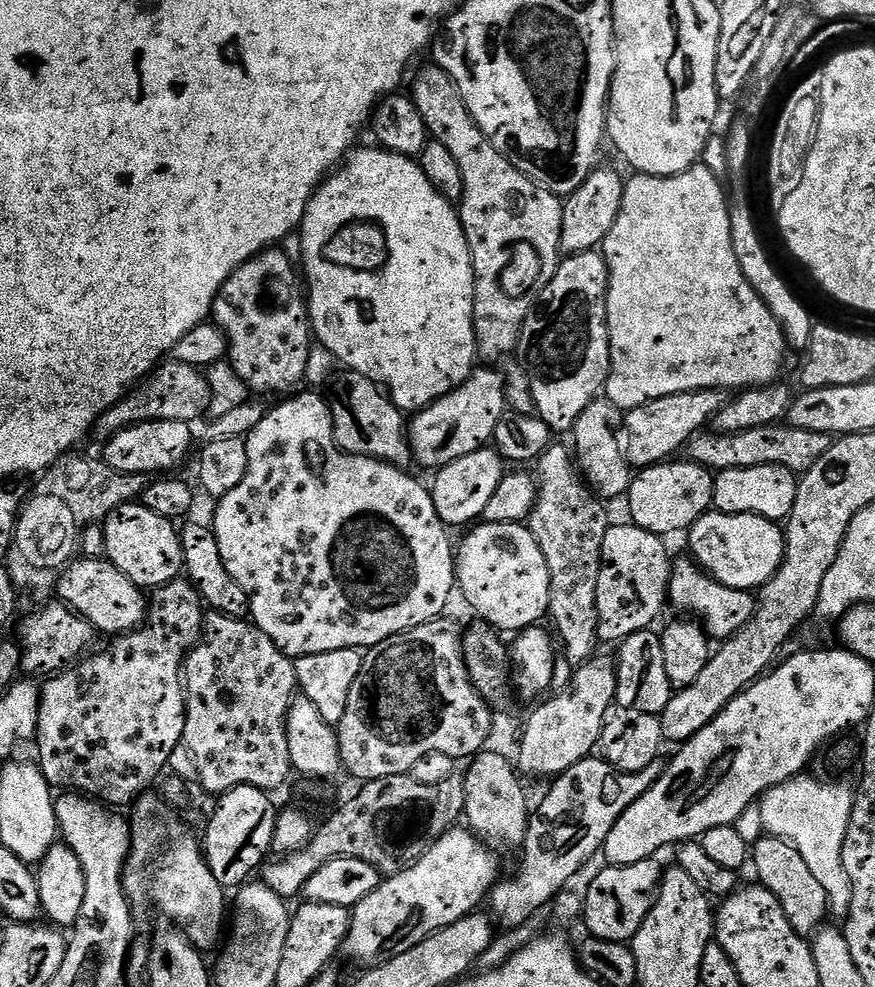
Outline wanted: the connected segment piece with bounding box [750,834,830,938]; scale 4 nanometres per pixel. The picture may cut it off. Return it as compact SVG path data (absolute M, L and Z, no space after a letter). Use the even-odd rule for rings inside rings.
M762 835L760 840L751 845L750 864L756 867L755 879L759 881L763 888L770 890L774 898L778 898L778 906L782 906L782 914L794 926L794 930L799 936L811 938L825 927L827 916L830 916L826 890L822 890L822 885L815 880L814 874L806 867L806 861L802 854L777 836Z

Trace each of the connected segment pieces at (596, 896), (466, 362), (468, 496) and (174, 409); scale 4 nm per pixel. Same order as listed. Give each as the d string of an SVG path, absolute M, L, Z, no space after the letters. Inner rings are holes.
M649 858L633 864L604 866L589 882L588 893L584 892L582 896L582 923L588 927L589 937L619 944L632 941L651 910L652 901L660 887L662 867L658 861Z
M381 146L373 147L357 147L344 163L333 171L312 195L304 220L300 223L298 237L300 236L300 252L304 255L303 275L306 277L308 318L312 321L315 339L323 344L326 350L332 352L335 359L347 371L357 372L368 380L373 380L380 385L388 399L401 412L415 414L448 392L453 392L470 375L477 363L475 362L478 360L478 349L474 326L474 266L457 205L451 200L442 198L442 194L438 194L438 190L430 186L430 178L426 178L426 174L413 157L390 152Z
M485 446L474 450L473 453L454 458L454 462L444 465L435 473L436 481L430 484L434 510L438 510L438 518L442 518L442 522L449 526L468 523L471 525L479 521L490 502L490 497L494 495L494 490L498 490L498 482L502 482L505 474L506 461L492 446Z
M164 362L151 374L145 376L135 390L129 391L124 399L102 413L96 421L94 432L101 438L107 438L113 436L115 432L122 431L123 428L129 428L131 424L141 424L143 420L192 424L203 412L209 411L211 402L212 392L208 389L208 378L201 369L189 364Z

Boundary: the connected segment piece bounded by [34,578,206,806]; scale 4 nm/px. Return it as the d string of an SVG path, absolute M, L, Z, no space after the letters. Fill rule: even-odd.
M187 578L171 580L170 583L163 584L161 588L155 589L151 593L148 600L148 614L144 617L144 623L140 627L124 636L109 639L108 645L101 652L93 651L91 655L81 659L75 666L65 668L63 672L57 672L51 678L45 679L48 681L43 681L40 690L40 709L38 710L38 726L36 727L34 745L36 744L37 750L40 751L40 760L38 759L40 773L44 775L49 786L56 790L82 792L109 806L131 805L151 789L148 787L159 778L160 771L163 768L169 767L174 750L181 747L184 738L186 714L188 713L186 689L184 687L184 661L188 659L188 653L200 640L200 633L204 631L205 615L206 604L201 599L199 590L191 581Z

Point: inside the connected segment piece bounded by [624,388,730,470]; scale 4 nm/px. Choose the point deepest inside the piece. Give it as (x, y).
(654, 431)

